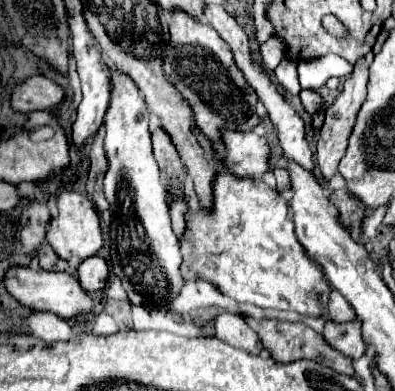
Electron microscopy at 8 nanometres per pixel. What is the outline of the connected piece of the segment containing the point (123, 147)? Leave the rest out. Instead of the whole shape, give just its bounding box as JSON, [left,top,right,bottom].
[104,69,184,309]

